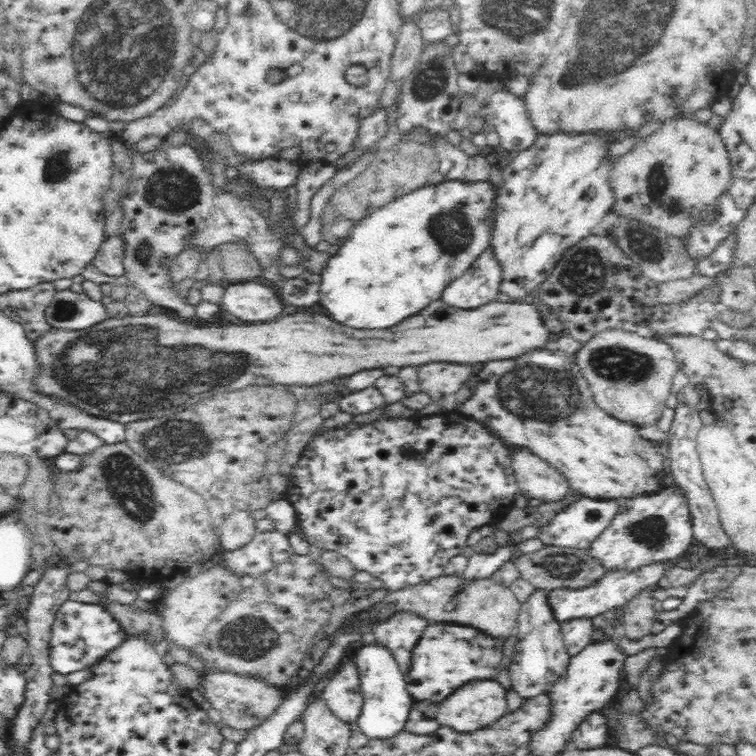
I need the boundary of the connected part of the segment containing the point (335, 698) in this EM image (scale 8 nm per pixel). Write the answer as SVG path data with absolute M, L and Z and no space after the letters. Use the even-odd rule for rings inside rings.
M352 660L342 664L327 679L320 697L324 699L326 706L338 720L355 728L358 718L362 714L364 697L360 690L360 679Z

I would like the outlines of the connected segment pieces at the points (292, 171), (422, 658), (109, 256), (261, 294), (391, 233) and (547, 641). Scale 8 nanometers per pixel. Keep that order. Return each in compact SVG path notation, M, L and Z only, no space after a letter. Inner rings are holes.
M266 158L254 164L240 164L238 169L256 179L256 183L272 189L286 188L294 184L303 164L288 159Z
M431 622L424 627L411 652L409 671L405 674L407 691L415 701L442 704L460 686L472 680L496 678L502 672L504 637L494 637L473 626L451 622Z
M117 235L105 238L100 244L94 260L91 264L96 267L104 276L120 278L125 273L122 260L126 258L125 243Z
M254 281L232 283L224 286L222 306L238 320L246 322L268 322L282 314L282 302L270 287Z
M445 180L418 188L356 221L344 244L320 270L320 306L332 320L356 330L384 330L422 312L432 300L442 298L444 288L470 269L490 246L497 193L490 181L468 184Z
M537 590L526 603L521 604L517 618L516 652L512 660L513 665L508 670L512 681L511 689L524 701L539 694L549 693L554 682L566 672L571 657L564 646L561 624L554 620L553 612L548 607L546 594L548 592Z

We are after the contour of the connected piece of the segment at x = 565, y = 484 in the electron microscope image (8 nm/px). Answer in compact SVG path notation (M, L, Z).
M511 449L518 492L542 502L560 502L572 493L569 482L549 463L523 449Z

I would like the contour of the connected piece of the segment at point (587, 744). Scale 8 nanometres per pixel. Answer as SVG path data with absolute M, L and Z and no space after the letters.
M594 711L572 731L571 740L576 747L584 750L604 747L611 741L608 728L604 715Z

